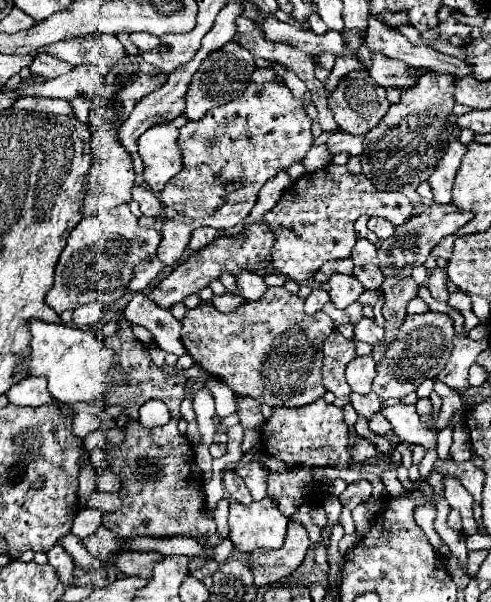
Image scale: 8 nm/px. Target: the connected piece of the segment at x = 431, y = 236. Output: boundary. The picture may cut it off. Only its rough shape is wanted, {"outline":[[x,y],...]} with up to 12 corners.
{"outline":[[436,204],[396,228],[382,250],[386,276],[410,276],[472,212]]}

